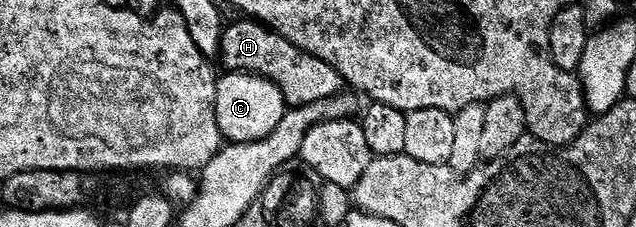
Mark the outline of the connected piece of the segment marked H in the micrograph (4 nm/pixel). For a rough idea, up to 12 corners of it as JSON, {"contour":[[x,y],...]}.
{"contour":[[251,19],[229,20],[218,56],[264,77],[285,106],[337,97],[342,75]]}

